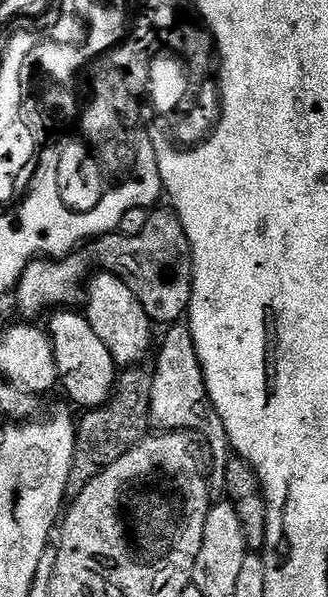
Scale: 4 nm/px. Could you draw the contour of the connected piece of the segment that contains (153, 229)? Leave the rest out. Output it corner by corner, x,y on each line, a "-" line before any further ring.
166,209
166,211
154,210
149,220
128,239
122,233
103,235
92,240
93,259
98,264
98,268
109,271
112,275
118,275
130,289
135,293
135,297
145,306
149,318
154,324
173,325
186,318
193,292
193,246
189,244
187,233
179,221
176,211

